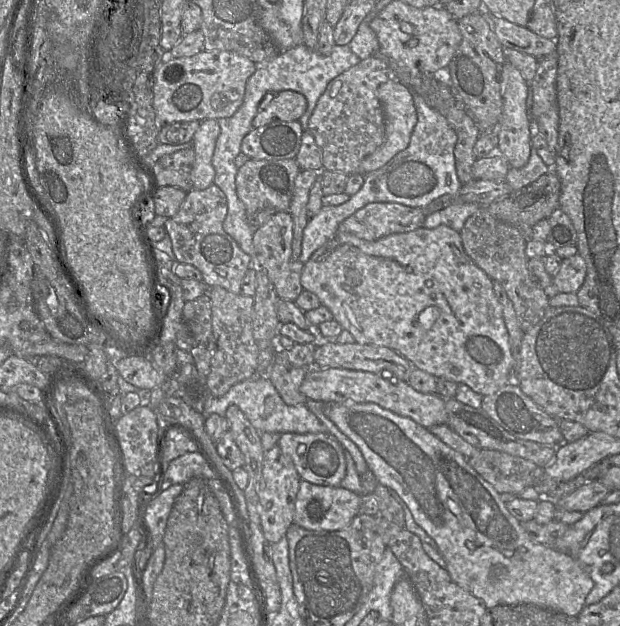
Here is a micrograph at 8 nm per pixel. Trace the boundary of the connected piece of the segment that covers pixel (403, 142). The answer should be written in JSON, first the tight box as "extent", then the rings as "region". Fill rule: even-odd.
{"extent":[360,79,417,175],"region":[[[397,79],[384,82],[379,85],[377,96],[382,104],[385,115],[385,136],[381,146],[362,160],[360,164],[360,174],[362,175],[367,175],[368,173],[378,170],[389,162],[397,153],[406,149],[417,123],[417,112],[413,96],[404,83]]]}

